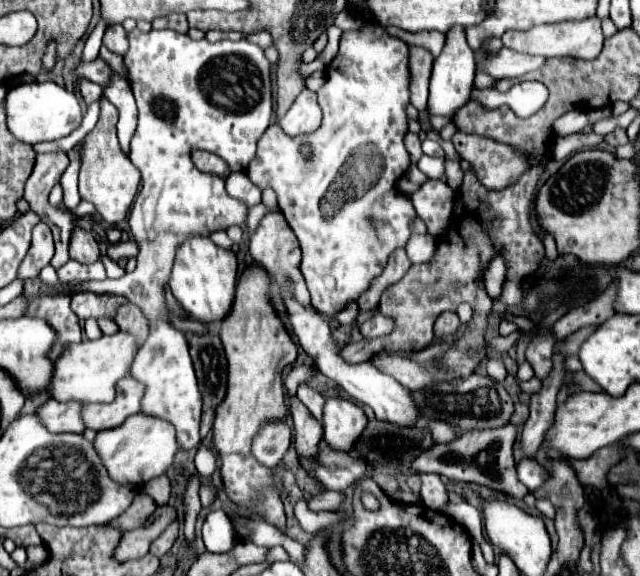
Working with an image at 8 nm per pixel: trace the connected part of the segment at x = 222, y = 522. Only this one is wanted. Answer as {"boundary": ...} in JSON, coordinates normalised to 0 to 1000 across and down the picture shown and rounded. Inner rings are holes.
{"boundary":[[[334,885],[322,896],[316,913],[316,934],[319,934],[322,955],[338,962],[353,962],[372,944],[366,910],[347,885]]]}

